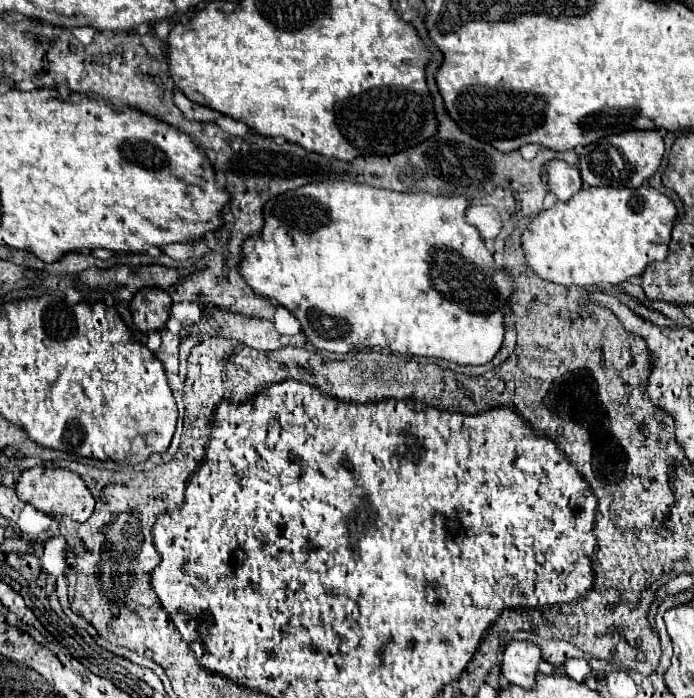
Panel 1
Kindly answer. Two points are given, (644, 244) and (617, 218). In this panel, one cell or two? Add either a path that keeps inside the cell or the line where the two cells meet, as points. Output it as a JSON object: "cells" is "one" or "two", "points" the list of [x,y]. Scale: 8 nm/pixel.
{"cells":"one","points":[[641,223]]}

